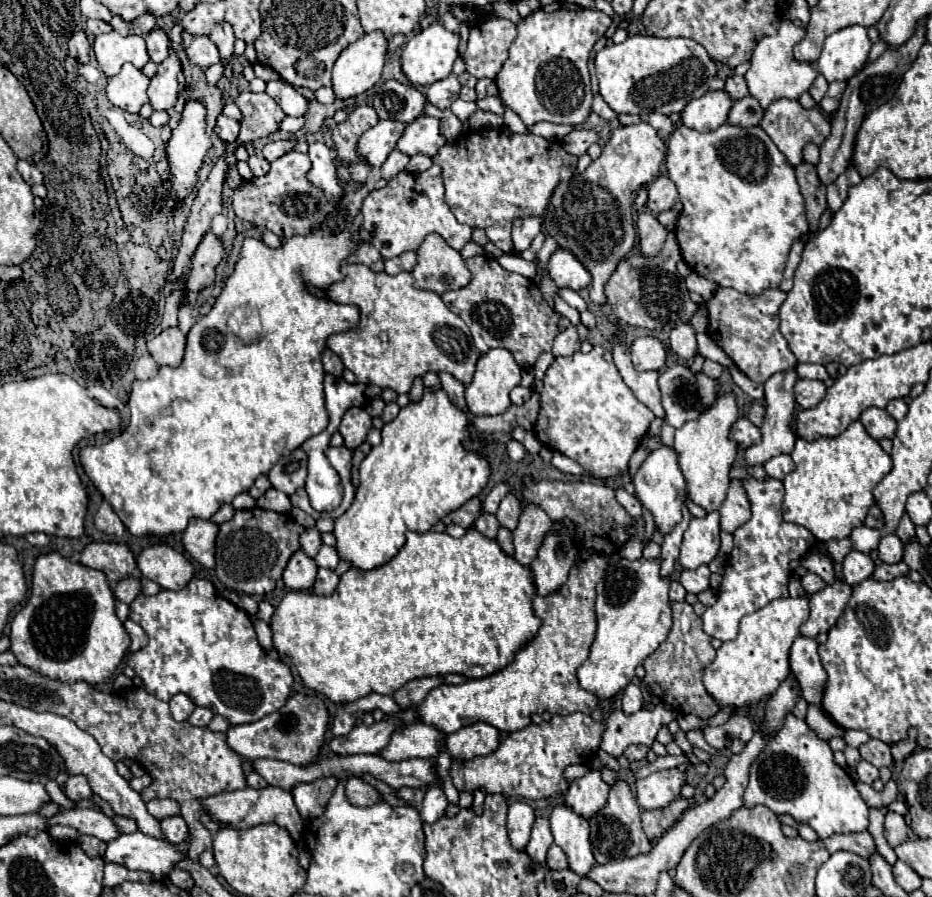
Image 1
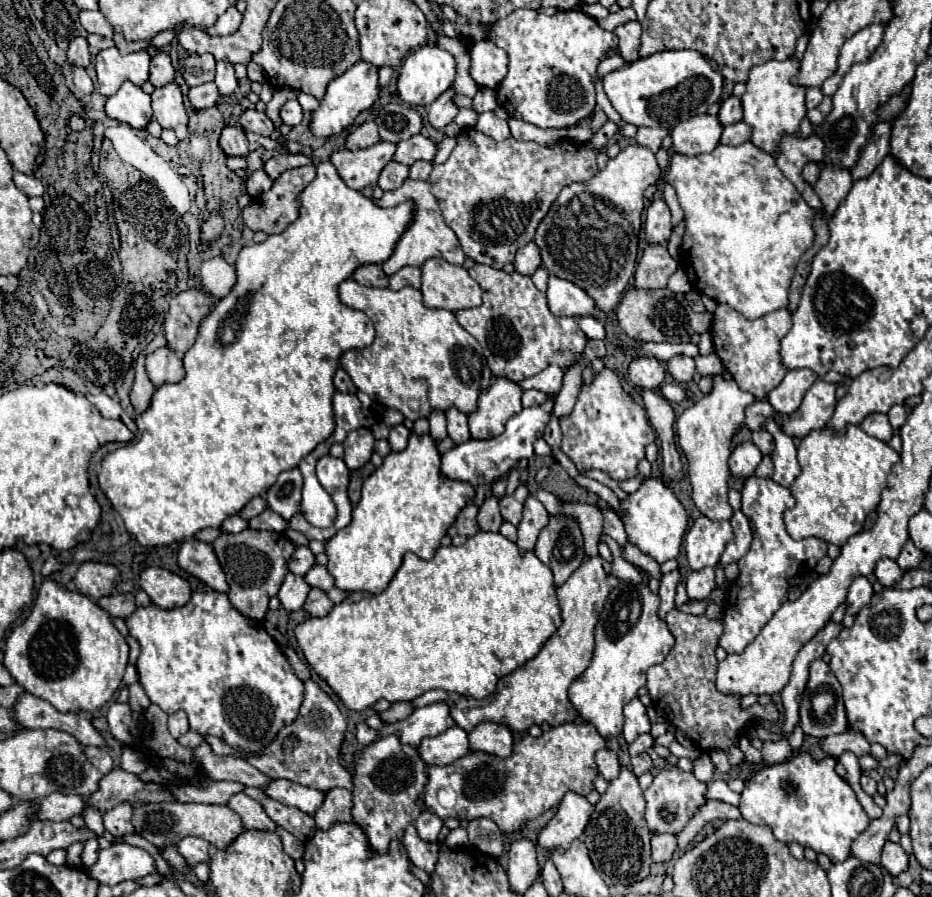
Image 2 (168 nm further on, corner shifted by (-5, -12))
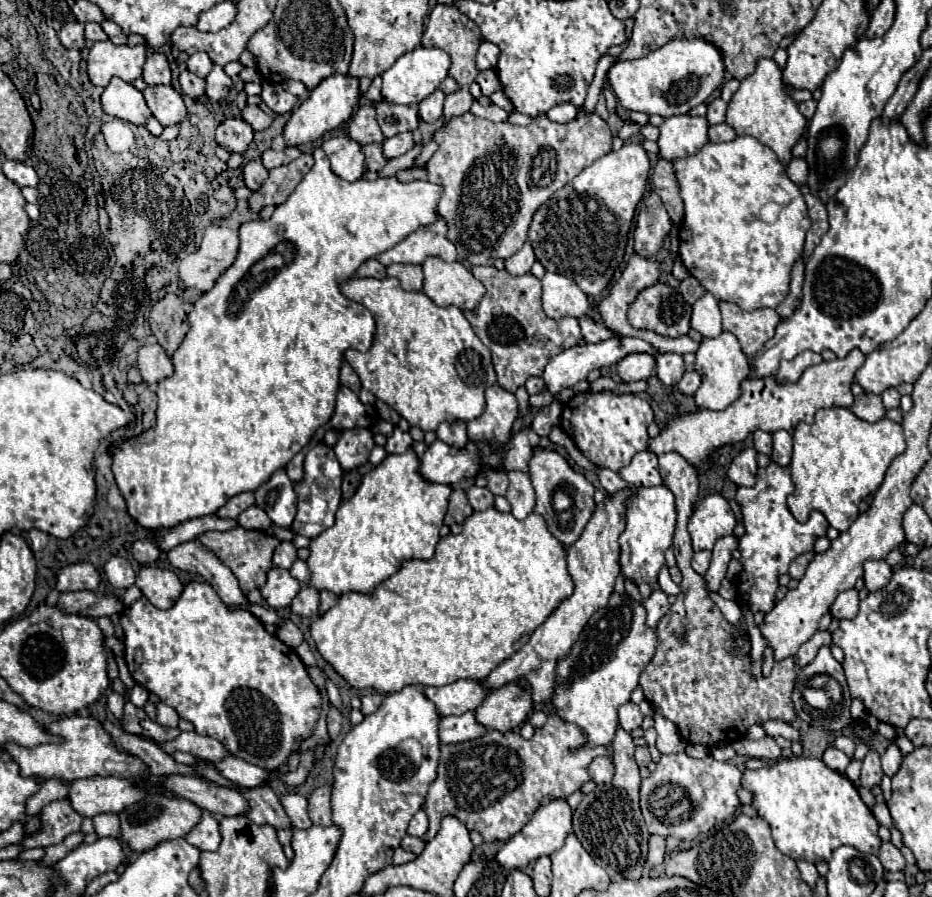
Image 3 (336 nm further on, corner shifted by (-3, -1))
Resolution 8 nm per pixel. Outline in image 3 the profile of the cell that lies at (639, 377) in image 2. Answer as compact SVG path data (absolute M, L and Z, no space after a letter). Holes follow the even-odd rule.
M629 354L617 364L617 374L625 382L647 380L655 372L655 358L651 354Z

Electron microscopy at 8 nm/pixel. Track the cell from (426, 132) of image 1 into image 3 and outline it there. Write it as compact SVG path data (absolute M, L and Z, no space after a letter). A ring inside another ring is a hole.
M403 132L403 134L397 134L393 138L387 138L383 142L383 154L385 158L397 158L405 152L409 152L411 148L415 146L415 140L413 140L413 134L411 132Z

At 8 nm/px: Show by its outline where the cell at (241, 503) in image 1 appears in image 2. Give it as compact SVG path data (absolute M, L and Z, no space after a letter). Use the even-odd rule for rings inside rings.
M233 515L233 517L227 517L219 529L223 533L241 533L243 529L247 529L247 521L241 519L239 515Z

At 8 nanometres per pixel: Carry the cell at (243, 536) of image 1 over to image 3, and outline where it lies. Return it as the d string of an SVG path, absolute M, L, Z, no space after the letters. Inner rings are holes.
M233 528L229 532L205 532L199 536L199 540L213 550L237 576L241 592L247 596L253 588L263 588L267 580L267 572L273 568L273 552L281 544L275 536L263 532L263 530L247 530L247 528Z

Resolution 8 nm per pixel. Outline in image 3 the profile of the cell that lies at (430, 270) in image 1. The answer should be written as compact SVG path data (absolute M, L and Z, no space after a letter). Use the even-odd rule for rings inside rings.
M429 256L423 262L423 272L423 292L437 306L457 306L459 310L471 310L485 294L485 286L461 262L445 262L439 256Z

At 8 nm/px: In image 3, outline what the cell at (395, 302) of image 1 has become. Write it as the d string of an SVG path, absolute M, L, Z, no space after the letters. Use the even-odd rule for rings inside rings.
M349 278L341 284L341 292L363 304L373 318L377 320L377 330L373 338L373 346L369 352L347 350L345 360L359 374L365 390L373 392L379 400L387 402L395 408L411 426L419 426L421 430L437 430L443 420L463 420L469 422L477 418L485 408L483 392L487 386L495 384L495 370L491 364L491 352L483 346L483 342L473 332L471 324L465 320L463 312L455 306L437 306L419 290L403 290L397 278Z

